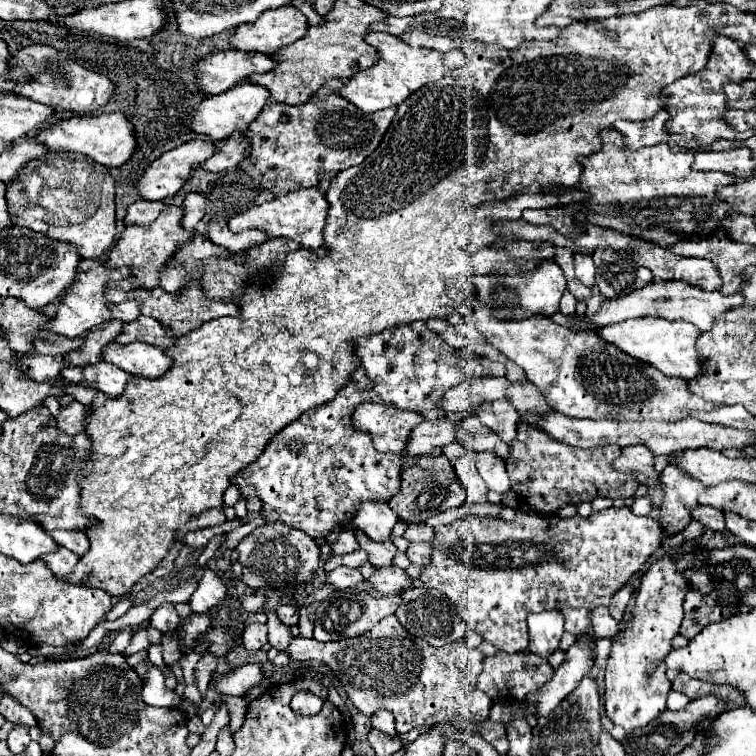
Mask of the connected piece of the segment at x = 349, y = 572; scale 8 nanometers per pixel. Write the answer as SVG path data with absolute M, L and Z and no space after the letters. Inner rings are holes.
M338 567L332 573L328 573L328 577L326 577L326 585L332 589L348 589L362 581L364 581L362 573L352 567Z

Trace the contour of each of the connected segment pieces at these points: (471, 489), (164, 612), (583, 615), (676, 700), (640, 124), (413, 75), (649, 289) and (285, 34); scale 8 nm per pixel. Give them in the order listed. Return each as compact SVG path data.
M466 453L464 457L458 457L458 459L452 459L452 465L454 465L454 471L458 475L458 479L462 481L464 489L468 491L468 499L476 499L476 501L482 501L486 497L486 483L482 483L482 477L478 475L476 467L474 467L474 461L472 461L474 453Z
M164 603L164 605L160 605L160 607L152 613L150 625L156 627L158 631L162 631L162 633L168 633L168 631L176 629L176 623L178 623L176 619L180 619L176 607L174 607L172 603Z
M567 607L562 610L562 614L566 617L566 631L572 633L576 638L593 633L593 627L590 619L588 619L588 610L584 608Z
M670 691L668 693L668 709L672 709L672 711L684 709L688 705L688 701L690 699L684 693L678 693L678 691Z
M660 109L654 117L642 119L642 121L616 121L614 129L622 133L624 145L628 149L640 149L640 147L652 147L656 143L662 143L668 139L666 131L668 111Z
M370 33L364 37L366 43L376 47L378 51L378 63L374 63L370 69L362 69L356 75L352 75L344 87L336 89L334 93L340 95L342 99L350 101L354 107L360 111L382 111L386 107L402 103L410 93L414 93L418 87L430 81L438 81L446 75L446 71L460 67L466 63L466 57L462 55L460 49L452 49L448 53L432 51L432 49L422 49L422 47L410 47L404 45L398 37L386 35L386 33Z
M652 281L642 289L636 289L628 295L620 295L616 299L604 299L600 309L594 315L574 315L580 327L594 325L594 327L604 327L610 323L620 323L626 319L634 317L660 317L666 321L686 321L696 325L700 331L708 331L712 327L712 317L722 315L722 311L728 311L730 307L736 307L742 303L742 295L722 295L718 291L702 291L700 287L690 287L688 283L682 281Z
M292 5L264 11L254 23L242 23L230 35L230 43L238 51L274 53L286 43L302 39L306 33L306 17Z

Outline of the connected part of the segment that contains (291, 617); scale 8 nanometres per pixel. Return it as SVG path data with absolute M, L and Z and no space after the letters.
M280 605L280 607L276 609L276 613L278 613L278 619L280 619L284 625L288 625L288 627L298 625L298 607Z

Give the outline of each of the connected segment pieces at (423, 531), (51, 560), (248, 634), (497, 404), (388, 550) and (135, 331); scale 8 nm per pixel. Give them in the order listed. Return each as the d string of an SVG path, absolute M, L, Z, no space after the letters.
M410 525L404 531L404 539L408 539L408 543L418 543L418 541L430 541L434 537L434 529L428 525Z
M58 547L54 553L50 555L42 555L42 561L50 567L50 571L58 577L58 579L66 579L66 575L76 567L78 563L78 555L70 553L66 547Z
M252 623L242 631L242 645L246 649L262 649L262 645L268 643L268 631L266 625Z
M502 399L502 401L492 401L492 403L482 403L480 407L474 409L474 413L478 413L478 419L486 423L486 427L490 427L498 437L506 439L506 443L510 443L516 435L516 423L520 419L518 411L514 411L514 407Z
M356 529L356 539L360 543L360 549L364 549L368 553L368 563L372 567L388 567L388 565L392 565L392 559L396 555L396 547L392 545L392 541L376 543L368 535L362 535L362 531L358 531L358 529Z
M138 315L134 321L124 323L122 333L114 339L116 343L132 343L132 341L144 341L150 345L156 345L160 349L170 347L170 343L176 341L176 337L166 337L166 327L160 325L152 317Z

